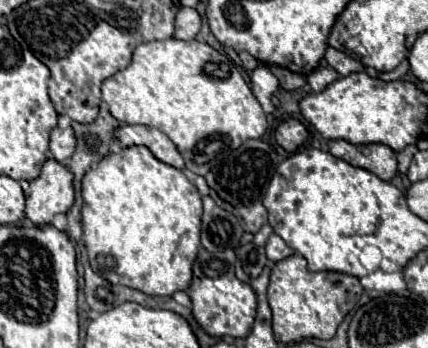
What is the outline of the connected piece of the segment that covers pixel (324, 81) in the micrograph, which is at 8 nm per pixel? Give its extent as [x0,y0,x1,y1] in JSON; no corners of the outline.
[308,66,339,92]

